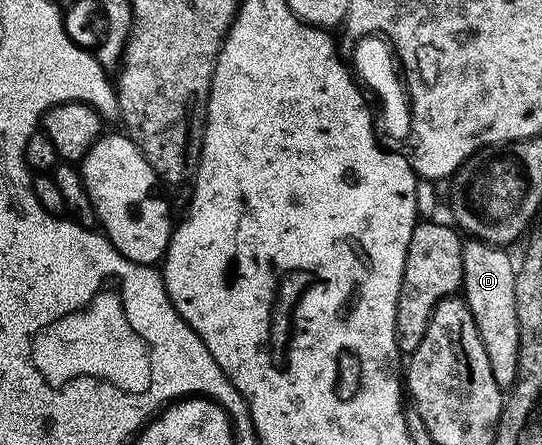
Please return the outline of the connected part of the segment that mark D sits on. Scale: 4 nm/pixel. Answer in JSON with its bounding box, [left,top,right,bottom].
[461,239,519,391]

